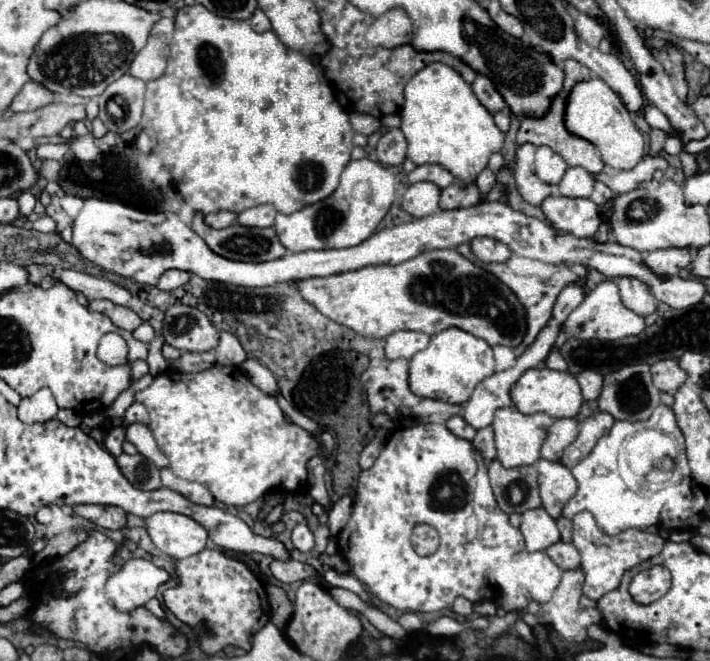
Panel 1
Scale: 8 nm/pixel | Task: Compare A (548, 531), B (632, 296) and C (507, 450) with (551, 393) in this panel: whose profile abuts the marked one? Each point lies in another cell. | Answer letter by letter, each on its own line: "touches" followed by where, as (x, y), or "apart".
A: apart
B: apart
C: touches (532, 413)

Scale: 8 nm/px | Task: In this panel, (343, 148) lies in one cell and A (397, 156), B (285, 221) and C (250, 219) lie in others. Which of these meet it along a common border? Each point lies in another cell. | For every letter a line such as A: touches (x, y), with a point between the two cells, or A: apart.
A: apart
B: touches (322, 199)
C: touches (260, 205)

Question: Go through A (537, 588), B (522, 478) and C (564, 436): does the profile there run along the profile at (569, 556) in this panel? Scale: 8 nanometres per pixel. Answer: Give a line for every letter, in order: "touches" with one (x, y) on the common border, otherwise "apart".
A: touches (553, 561)
B: apart
C: apart

